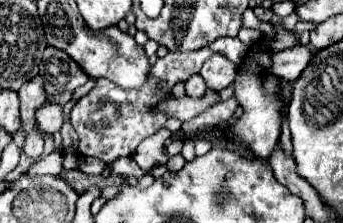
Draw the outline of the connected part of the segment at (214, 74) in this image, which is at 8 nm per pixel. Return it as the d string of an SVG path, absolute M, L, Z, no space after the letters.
M213 53L201 67L201 77L205 79L207 87L221 91L235 81L237 71L239 71L237 63L229 61L223 53Z

